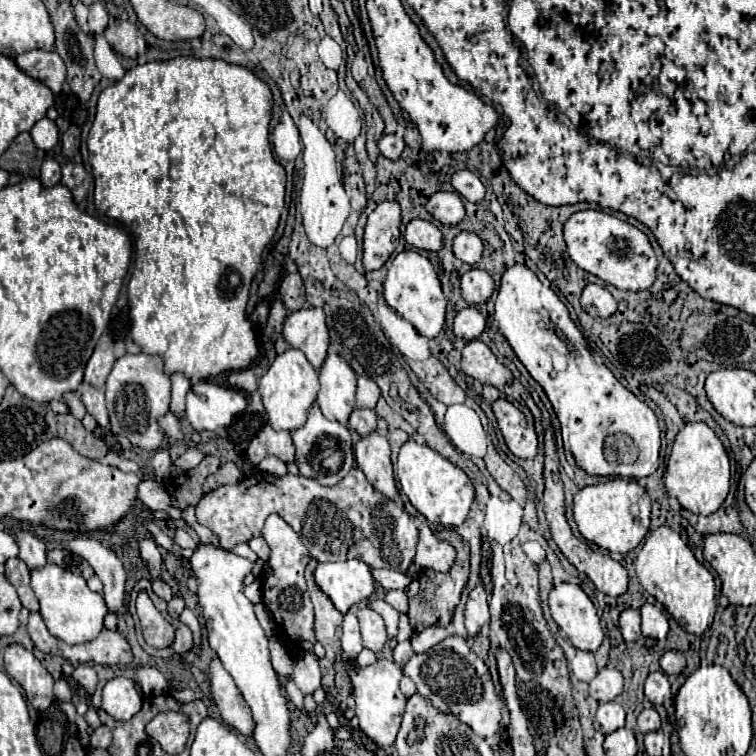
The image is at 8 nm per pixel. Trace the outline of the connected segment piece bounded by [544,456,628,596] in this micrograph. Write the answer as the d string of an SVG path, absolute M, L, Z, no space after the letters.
M546 458L544 462L544 484L546 484L546 490L544 490L544 512L546 512L546 520L550 524L550 532L552 532L552 540L558 544L558 548L562 550L562 554L576 566L578 572L584 572L594 584L598 590L602 590L604 594L608 596L620 596L628 590L628 572L626 568L612 560L610 556L606 554L600 554L600 552L594 552L592 548L588 548L586 542L578 540L568 522L566 522L566 516L564 516L564 492L562 492L562 480L560 480L560 472L558 472L558 460L556 458Z

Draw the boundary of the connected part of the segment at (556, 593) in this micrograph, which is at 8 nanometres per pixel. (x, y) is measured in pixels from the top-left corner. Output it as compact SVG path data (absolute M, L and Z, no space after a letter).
M572 582L554 584L548 594L548 606L554 622L580 650L594 652L604 638L600 618L586 592Z

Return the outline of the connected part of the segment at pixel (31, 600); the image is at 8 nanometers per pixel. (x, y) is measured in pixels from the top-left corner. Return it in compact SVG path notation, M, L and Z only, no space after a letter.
M10 558L6 562L6 576L12 582L12 586L18 590L18 596L22 600L22 606L30 612L38 610L38 600L30 588L30 570L20 558Z

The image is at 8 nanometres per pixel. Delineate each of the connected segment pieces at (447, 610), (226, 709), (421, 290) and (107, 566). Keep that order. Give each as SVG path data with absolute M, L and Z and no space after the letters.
M440 530L440 532L436 532L436 536L440 540L450 542L456 548L458 558L456 558L456 564L452 566L452 570L446 574L432 572L432 570L424 570L420 574L420 594L410 600L410 610L408 610L410 626L414 632L422 632L424 628L430 628L430 626L448 626L450 624L454 608L460 602L462 590L464 590L464 586L468 582L468 574L470 574L470 546L462 540L462 536L456 534L454 530Z
M212 658L210 664L210 686L222 720L232 726L238 734L250 738L254 732L252 712L246 700L242 698L242 692L234 684L234 678L226 672L218 658Z
M404 250L394 256L384 280L384 298L388 306L394 308L402 318L406 318L422 336L434 338L442 330L446 298L442 294L438 274L424 254L416 250Z
M78 538L70 542L72 552L80 554L88 564L94 568L96 576L104 584L104 598L108 604L108 610L120 616L128 614L128 608L124 604L124 594L126 594L126 572L122 568L122 562L116 558L116 554L102 546L98 540L90 538Z

